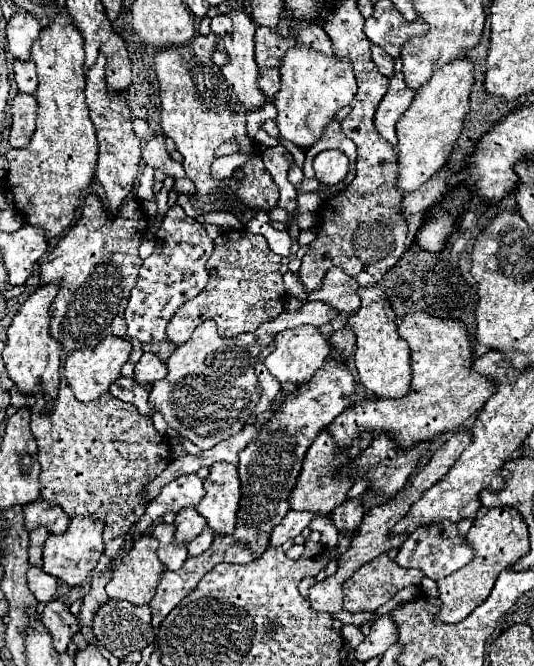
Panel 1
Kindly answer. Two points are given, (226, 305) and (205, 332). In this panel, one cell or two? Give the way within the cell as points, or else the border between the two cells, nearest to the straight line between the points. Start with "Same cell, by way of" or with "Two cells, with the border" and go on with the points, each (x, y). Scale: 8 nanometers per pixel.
Two cells, with the border (181, 345), (190, 339), (200, 323), (207, 320), (216, 322), (217, 332), (220, 337), (228, 338), (239, 335)

